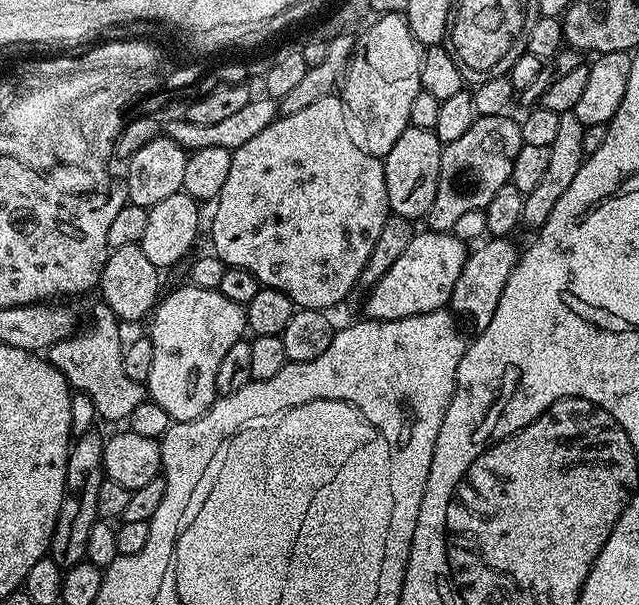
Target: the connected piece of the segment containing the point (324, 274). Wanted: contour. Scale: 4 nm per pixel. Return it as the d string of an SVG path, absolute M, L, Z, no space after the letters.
M333 94L326 98L318 98L311 106L305 106L298 110L298 114L289 116L280 114L273 124L266 126L262 134L250 138L246 146L235 149L230 162L230 175L226 178L226 186L222 186L222 194L214 201L216 213L212 216L212 248L211 251L229 268L241 268L250 270L256 279L265 288L282 290L292 300L297 309L314 308L331 310L339 300L348 296L352 287L361 283L361 276L367 260L374 250L378 236L382 233L383 224L387 222L390 215L388 199L386 198L386 174L384 173L384 162L379 156L366 154L366 150L358 150L350 134L346 130L346 114L344 104L339 95Z

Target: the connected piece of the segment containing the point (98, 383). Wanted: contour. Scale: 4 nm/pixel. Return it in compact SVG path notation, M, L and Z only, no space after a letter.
M100 302L92 312L92 320L89 328L81 327L70 338L59 340L53 348L47 349L46 358L64 375L69 388L86 394L90 402L94 402L94 410L101 421L124 422L137 406L142 406L146 388L134 382L134 378L126 378L126 370L122 370L124 344L120 340L121 325L116 315Z

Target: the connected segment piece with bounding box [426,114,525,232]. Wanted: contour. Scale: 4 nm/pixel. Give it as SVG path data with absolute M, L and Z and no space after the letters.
M508 114L477 116L462 138L441 147L438 190L434 194L434 206L426 217L431 231L451 232L460 215L487 208L490 198L511 181L514 158L518 158L518 150L525 143L519 123L510 117Z

